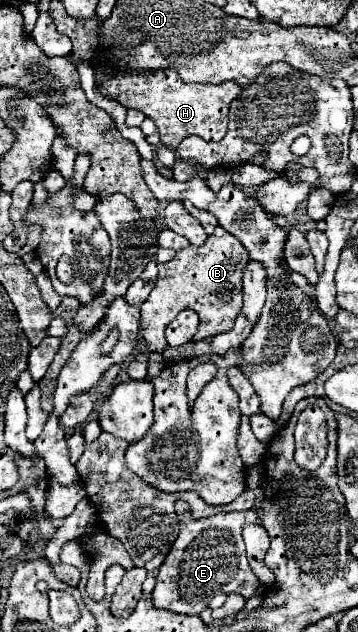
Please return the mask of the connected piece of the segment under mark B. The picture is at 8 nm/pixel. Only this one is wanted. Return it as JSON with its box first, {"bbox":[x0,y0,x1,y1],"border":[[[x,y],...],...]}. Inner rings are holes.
{"bbox":[141,226,249,352],"border":[[[217,226],[215,234],[207,238],[203,246],[189,246],[175,254],[171,262],[159,264],[155,288],[141,306],[141,334],[151,352],[163,352],[167,346],[165,328],[183,308],[191,308],[199,314],[201,324],[193,340],[205,340],[233,328],[235,318],[243,306],[241,276],[249,262],[249,254],[237,238]]]}

